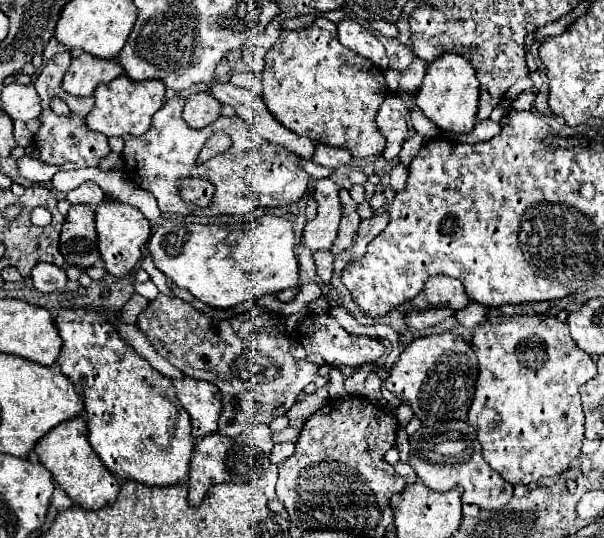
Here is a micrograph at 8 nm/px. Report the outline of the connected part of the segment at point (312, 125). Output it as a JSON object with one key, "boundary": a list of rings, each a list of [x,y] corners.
{"boundary":[[[318,17],[304,29],[282,31],[276,45],[266,53],[266,67],[262,71],[264,103],[284,127],[300,137],[310,137],[330,147],[344,147],[358,159],[380,155],[386,147],[386,137],[376,125],[378,107],[386,95],[384,85],[384,75],[378,71],[378,67],[370,59],[364,59],[342,47],[338,41],[336,25],[324,17]]]}

